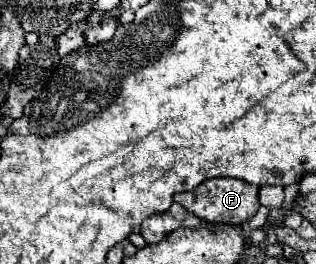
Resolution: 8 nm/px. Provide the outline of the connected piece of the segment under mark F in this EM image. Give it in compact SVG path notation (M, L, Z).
M212 178L212 180L206 180L192 192L178 192L174 196L174 202L182 204L184 208L188 208L198 218L202 218L206 222L214 222L214 224L220 224L220 222L226 222L226 224L248 222L256 214L256 210L260 208L258 188L254 184L248 184L248 182L236 180L236 178Z

